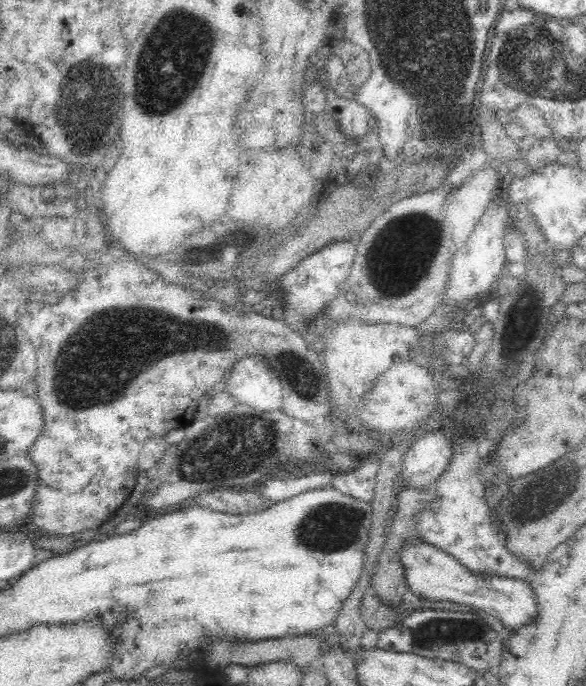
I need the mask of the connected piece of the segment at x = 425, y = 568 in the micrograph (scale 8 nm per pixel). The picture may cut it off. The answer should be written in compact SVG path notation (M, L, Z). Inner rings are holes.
M418 542L416 546L404 548L402 552L402 565L406 569L406 580L409 589L409 598L426 598L426 600L444 600L444 602L458 602L466 604L466 608L456 608L456 610L472 609L484 614L492 622L507 632L514 632L534 622L538 616L538 604L534 598L534 592L530 588L528 579L502 578L502 577L482 577L474 575L464 569L450 554L444 554L440 549L424 542Z

